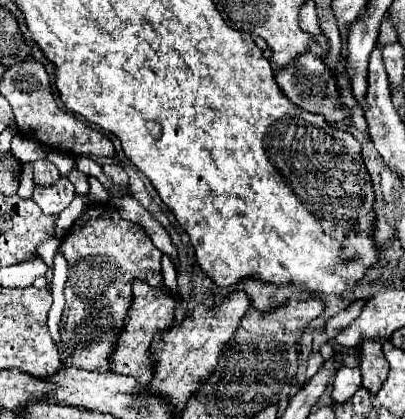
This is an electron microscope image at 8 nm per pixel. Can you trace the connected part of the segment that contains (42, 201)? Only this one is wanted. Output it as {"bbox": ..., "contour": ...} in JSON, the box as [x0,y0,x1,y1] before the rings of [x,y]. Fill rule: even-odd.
{"bbox":[33,178,75,214],"contour":[[[59,178],[51,186],[39,186],[35,184],[33,200],[39,204],[39,208],[45,214],[60,214],[74,199],[75,188],[69,182],[69,178]]]}

